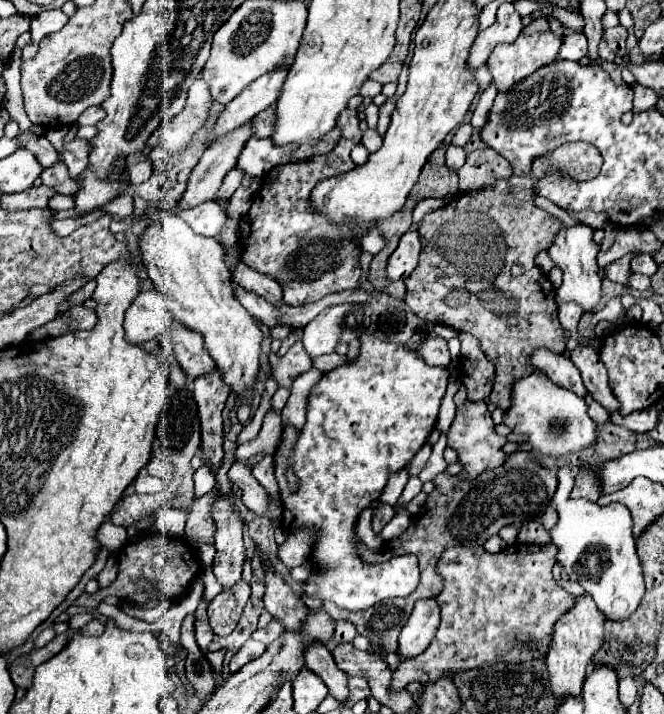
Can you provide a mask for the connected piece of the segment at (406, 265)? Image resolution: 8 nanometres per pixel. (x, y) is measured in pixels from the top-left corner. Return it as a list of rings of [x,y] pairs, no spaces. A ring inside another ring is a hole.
[[[416,230],[406,232],[400,238],[398,248],[388,258],[388,264],[386,264],[386,276],[388,276],[388,280],[406,280],[410,276],[410,272],[418,264],[420,250],[422,250],[422,244],[420,244],[418,232]]]

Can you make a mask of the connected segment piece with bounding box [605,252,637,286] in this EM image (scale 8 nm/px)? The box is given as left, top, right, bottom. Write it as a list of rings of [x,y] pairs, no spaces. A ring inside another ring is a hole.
[[[636,252],[627,254],[624,257],[616,260],[612,264],[606,266],[605,273],[607,277],[613,282],[627,286],[628,279],[632,273],[631,271],[629,271],[630,262],[636,254]]]

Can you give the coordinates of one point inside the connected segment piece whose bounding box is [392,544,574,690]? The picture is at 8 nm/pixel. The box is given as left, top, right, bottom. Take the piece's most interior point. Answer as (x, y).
(502, 606)

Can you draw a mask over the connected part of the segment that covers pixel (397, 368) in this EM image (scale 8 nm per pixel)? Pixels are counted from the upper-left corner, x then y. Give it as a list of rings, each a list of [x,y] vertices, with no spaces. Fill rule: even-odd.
[[[364,334],[358,360],[346,362],[322,376],[312,388],[308,402],[308,416],[302,430],[288,426],[282,436],[282,448],[276,456],[276,480],[282,498],[282,528],[286,532],[312,530],[314,544],[310,554],[312,572],[308,580],[300,582],[302,590],[320,600],[330,600],[344,610],[366,610],[376,602],[396,596],[408,596],[418,586],[418,558],[412,554],[394,556],[382,564],[368,564],[356,554],[356,520],[364,508],[380,498],[388,478],[410,464],[416,452],[426,444],[426,438],[436,426],[440,400],[446,392],[450,372],[446,368],[434,368],[424,364],[418,352],[394,342],[380,342],[374,336]],[[292,462],[292,470],[300,480],[298,494],[292,494],[286,482],[286,464]]]

